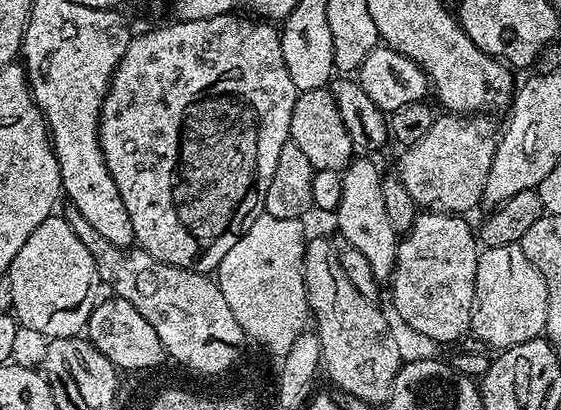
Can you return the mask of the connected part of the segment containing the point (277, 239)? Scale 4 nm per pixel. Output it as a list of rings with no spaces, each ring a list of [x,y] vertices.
[[[266,212],[252,217],[243,235],[225,252],[225,260],[221,260],[217,271],[217,283],[229,309],[235,318],[235,326],[243,329],[249,337],[276,356],[282,356],[293,348],[293,340],[304,333],[303,326],[309,322],[309,307],[307,304],[307,289],[303,275],[303,262],[307,258],[308,235],[303,235],[304,223],[298,218],[278,218],[269,216]]]

